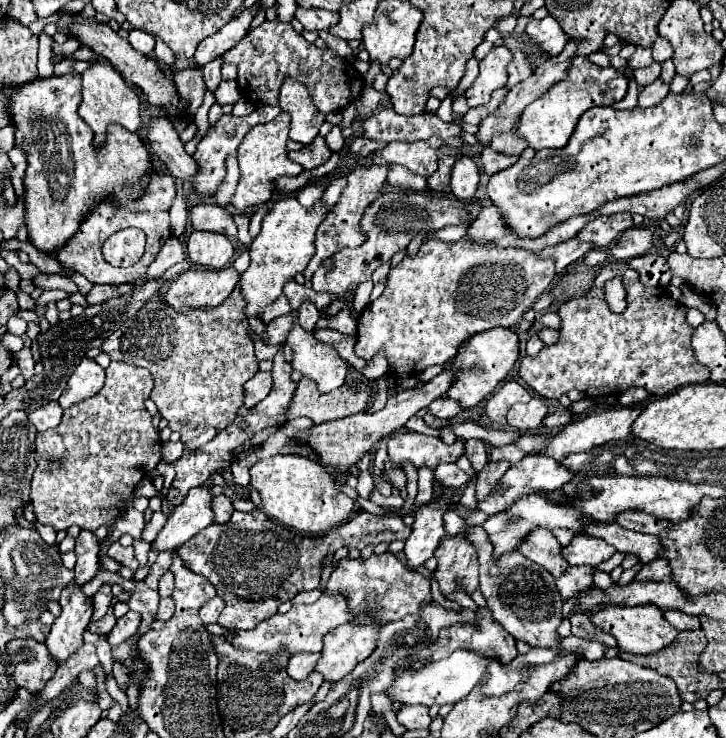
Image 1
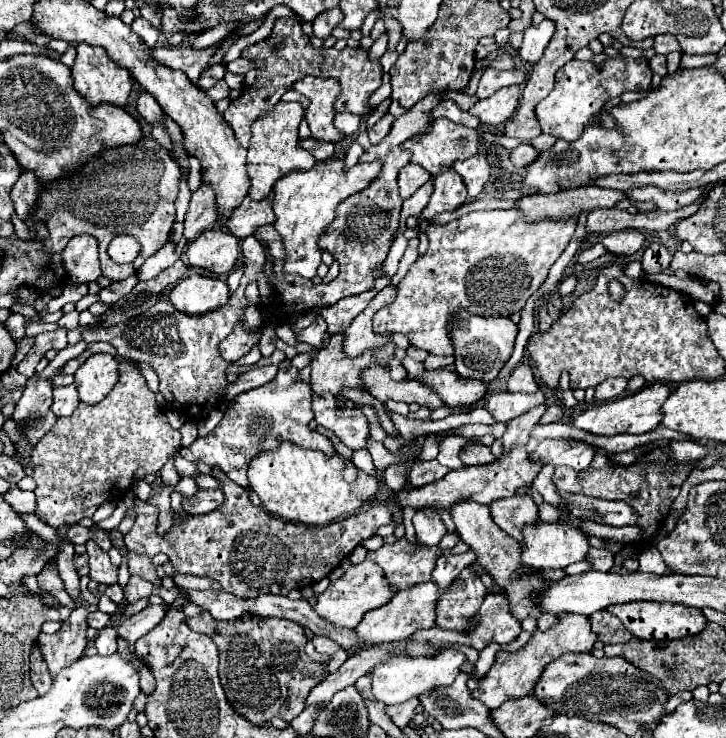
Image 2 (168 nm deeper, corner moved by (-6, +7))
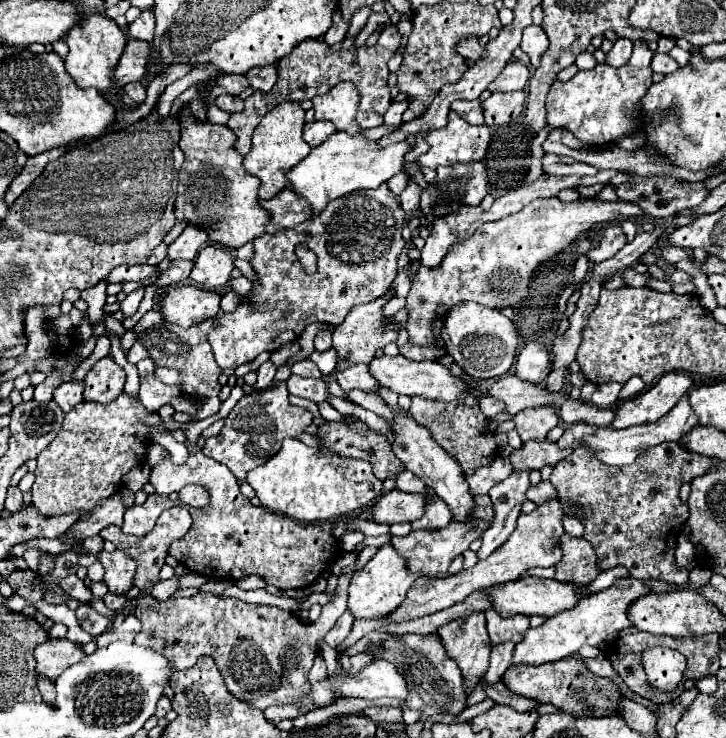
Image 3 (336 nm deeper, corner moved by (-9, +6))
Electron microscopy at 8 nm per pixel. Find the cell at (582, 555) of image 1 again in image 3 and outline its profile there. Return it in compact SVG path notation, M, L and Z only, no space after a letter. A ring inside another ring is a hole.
M552 501L552 505L540 505L534 513L528 513L528 515L522 513L518 517L516 531L488 559L478 561L472 569L462 569L460 573L442 577L442 579L440 577L418 577L412 583L404 603L396 611L386 615L386 619L392 623L402 623L402 621L426 617L426 615L432 615L436 611L448 609L448 607L464 601L476 589L484 589L494 583L514 581L514 579L522 577L524 571L534 569L534 567L554 567L562 559L560 537L566 533L562 519L564 519L564 511L560 509L560 505L556 505L556 501Z

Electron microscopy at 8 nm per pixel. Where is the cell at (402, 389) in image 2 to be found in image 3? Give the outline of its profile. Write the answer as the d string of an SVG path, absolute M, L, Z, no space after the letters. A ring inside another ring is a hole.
M364 363L336 373L336 381L344 391L362 389L362 391L374 393L374 395L378 395L378 391L380 391L380 383L370 375L370 367Z

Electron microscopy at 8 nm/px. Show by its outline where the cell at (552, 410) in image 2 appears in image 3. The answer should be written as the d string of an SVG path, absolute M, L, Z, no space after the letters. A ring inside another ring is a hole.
M534 407L534 409L524 409L516 413L514 417L516 431L522 437L522 441L540 441L546 437L550 429L554 429L560 423L560 417L554 407Z

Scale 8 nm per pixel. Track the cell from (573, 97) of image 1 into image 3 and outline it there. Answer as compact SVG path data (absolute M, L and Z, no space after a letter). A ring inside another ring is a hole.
M634 41L632 57L622 67L598 63L590 71L578 71L570 81L554 81L546 97L546 121L552 129L562 127L576 135L586 145L612 143L634 131L640 121L640 97L652 85L652 51L644 41ZM636 119L636 121L632 121Z

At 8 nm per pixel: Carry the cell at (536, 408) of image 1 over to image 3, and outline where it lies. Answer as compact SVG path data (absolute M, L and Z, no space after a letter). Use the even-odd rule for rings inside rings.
M480 395L480 397L478 397L478 405L480 405L482 413L484 413L488 419L496 417L498 413L502 413L502 411L506 409L504 401L500 401L500 399L496 399L496 397L488 397L488 395Z

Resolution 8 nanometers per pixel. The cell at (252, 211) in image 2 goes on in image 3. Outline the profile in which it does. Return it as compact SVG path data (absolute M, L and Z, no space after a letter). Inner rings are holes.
M282 189L272 199L260 199L258 203L270 213L270 221L266 225L268 233L296 227L304 221L304 217L308 217L308 205L304 205L304 201L300 201L300 197L296 197L296 193L292 193L290 189Z

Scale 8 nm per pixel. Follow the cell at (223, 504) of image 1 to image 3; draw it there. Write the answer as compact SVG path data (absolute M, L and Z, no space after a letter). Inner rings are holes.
M186 485L180 491L180 497L178 499L186 507L204 507L204 505L208 505L210 493L202 485Z

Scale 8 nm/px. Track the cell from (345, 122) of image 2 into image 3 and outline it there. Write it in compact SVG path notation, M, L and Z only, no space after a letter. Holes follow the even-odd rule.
M358 113L356 115L356 121L358 121L358 125L362 127L362 129L368 129L368 127L378 127L378 125L382 125L382 115L378 115L378 113Z

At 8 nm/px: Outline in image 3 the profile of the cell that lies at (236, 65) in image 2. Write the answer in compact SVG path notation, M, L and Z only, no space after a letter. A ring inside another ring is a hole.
M268 65L268 67L256 67L250 69L246 73L246 79L250 81L250 85L258 91L270 91L276 83L276 65Z

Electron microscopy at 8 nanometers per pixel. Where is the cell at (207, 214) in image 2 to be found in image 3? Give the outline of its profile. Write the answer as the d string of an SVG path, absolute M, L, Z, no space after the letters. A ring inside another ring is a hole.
M188 225L182 235L168 247L168 257L174 259L196 259L200 247L208 241L208 233L204 227Z

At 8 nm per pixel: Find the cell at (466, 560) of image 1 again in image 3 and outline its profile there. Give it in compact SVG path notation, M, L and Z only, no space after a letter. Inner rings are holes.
M474 611L468 617L452 619L438 629L442 645L450 659L458 663L464 673L468 693L476 685L476 677L484 677L490 663L490 637L486 631L486 617Z

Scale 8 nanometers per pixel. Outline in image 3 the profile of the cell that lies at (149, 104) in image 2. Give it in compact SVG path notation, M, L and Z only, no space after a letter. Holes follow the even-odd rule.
M128 83L124 87L124 91L134 103L144 103L146 101L146 87L142 83Z

